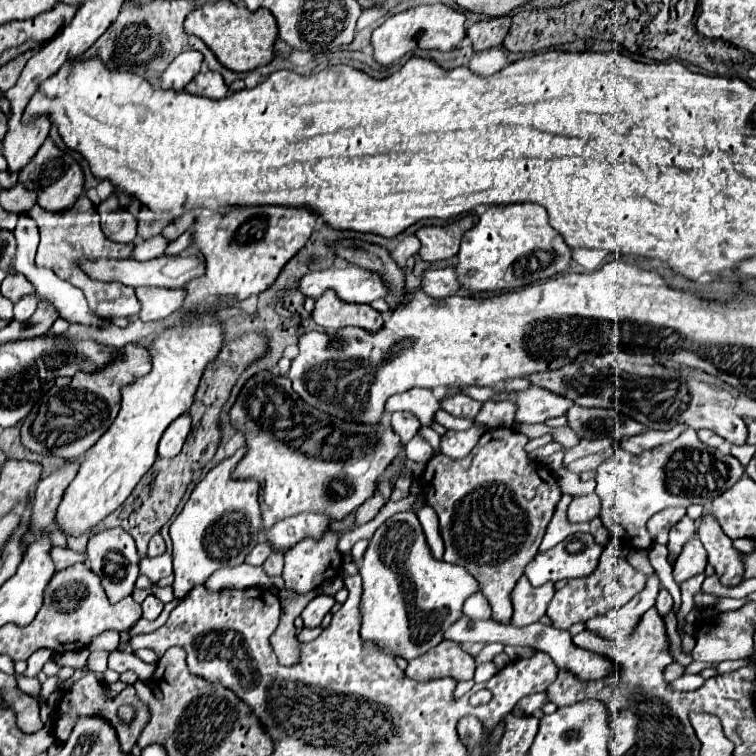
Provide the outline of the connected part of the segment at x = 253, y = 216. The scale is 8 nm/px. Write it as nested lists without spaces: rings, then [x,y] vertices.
[[[256,206],[256,208],[230,208],[226,216],[210,216],[208,210],[196,212],[196,224],[192,228],[194,246],[202,252],[206,258],[206,276],[192,280],[186,286],[186,300],[184,310],[192,310],[198,302],[212,304],[220,296],[236,296],[238,300],[244,300],[248,296],[264,292],[280,274],[282,266],[306,244],[310,238],[314,224],[316,224],[314,212],[310,208],[282,208],[282,206]]]

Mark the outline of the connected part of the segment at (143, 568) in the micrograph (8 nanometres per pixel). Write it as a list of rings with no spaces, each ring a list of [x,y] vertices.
[[[162,554],[162,556],[158,556],[158,558],[142,556],[138,566],[140,566],[140,574],[148,576],[150,582],[156,584],[160,578],[172,574],[172,556],[170,556],[170,554]]]

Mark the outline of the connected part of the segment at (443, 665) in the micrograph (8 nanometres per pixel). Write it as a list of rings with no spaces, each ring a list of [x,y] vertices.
[[[442,640],[424,656],[410,660],[406,676],[414,680],[430,680],[450,674],[456,680],[468,680],[474,676],[474,668],[474,658],[468,652],[464,652],[460,644],[454,644],[454,640]]]

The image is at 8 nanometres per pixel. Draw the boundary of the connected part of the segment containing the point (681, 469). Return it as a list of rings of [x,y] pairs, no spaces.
[[[686,428],[674,442],[642,454],[616,450],[604,464],[598,466],[598,486],[594,494],[602,498],[600,518],[612,536],[636,548],[650,548],[652,538],[646,530],[646,524],[656,512],[670,508],[670,504],[684,504],[684,508],[700,504],[708,508],[710,500],[734,486],[742,474],[744,468],[734,456],[702,444],[696,430]]]

